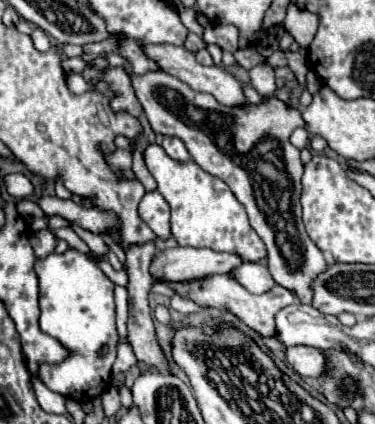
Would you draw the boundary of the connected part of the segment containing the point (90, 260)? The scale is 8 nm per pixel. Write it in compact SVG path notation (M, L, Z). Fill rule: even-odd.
M70 247L66 253L50 253L34 265L40 281L40 329L72 351L62 363L42 363L38 377L48 389L80 403L92 401L110 387L110 371L116 361L118 331L114 317L114 283L98 267L98 261L104 259L104 255L80 253ZM102 345L108 345L108 353L98 357Z

